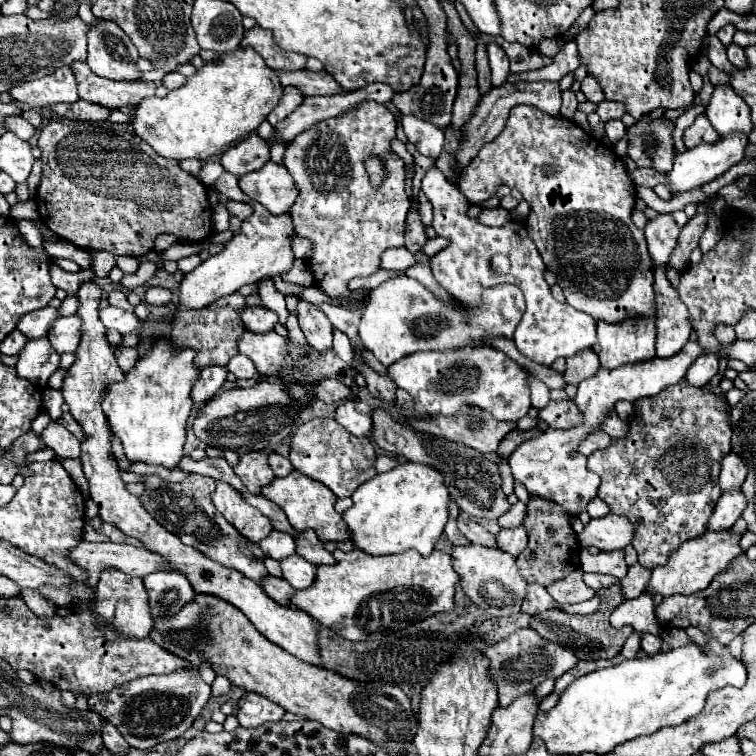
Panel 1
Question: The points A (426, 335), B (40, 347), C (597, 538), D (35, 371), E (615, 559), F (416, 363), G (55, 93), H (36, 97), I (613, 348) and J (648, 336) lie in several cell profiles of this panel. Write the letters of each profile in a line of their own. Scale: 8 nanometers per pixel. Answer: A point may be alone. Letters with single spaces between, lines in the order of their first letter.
A
B D
C
E
F
G H
I J

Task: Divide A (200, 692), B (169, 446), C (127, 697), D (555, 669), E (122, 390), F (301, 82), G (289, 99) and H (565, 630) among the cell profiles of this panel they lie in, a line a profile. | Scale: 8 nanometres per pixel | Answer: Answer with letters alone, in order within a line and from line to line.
A C
B E
D
F
G
H

